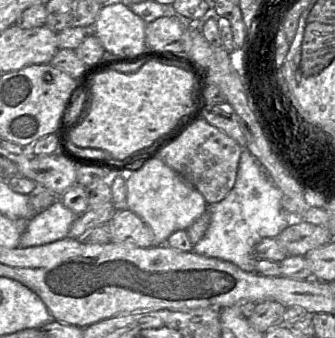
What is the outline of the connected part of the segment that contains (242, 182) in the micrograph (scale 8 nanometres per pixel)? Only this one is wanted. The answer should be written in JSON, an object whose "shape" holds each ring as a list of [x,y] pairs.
{"shape":[[[247,149],[242,151],[234,187],[222,201],[208,204],[208,210],[211,223],[192,251],[230,262],[250,273],[255,272],[259,260],[254,255],[254,246],[264,238],[276,238],[292,220],[281,204],[280,191],[265,177]]]}

